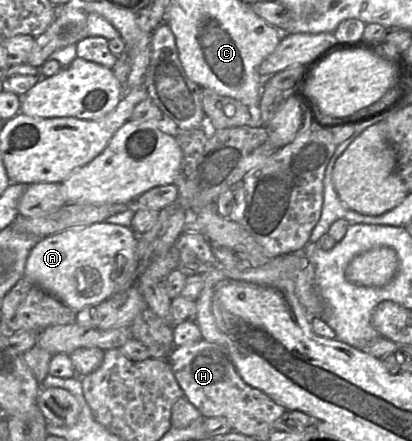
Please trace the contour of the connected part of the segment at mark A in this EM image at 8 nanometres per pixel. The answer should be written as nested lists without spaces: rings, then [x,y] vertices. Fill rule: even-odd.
[[[106,221],[41,238],[26,261],[24,278],[75,312],[97,305],[137,281],[138,236],[131,227]]]

